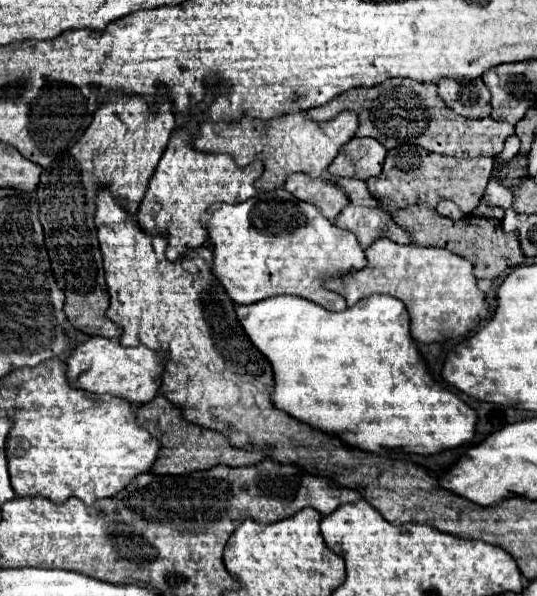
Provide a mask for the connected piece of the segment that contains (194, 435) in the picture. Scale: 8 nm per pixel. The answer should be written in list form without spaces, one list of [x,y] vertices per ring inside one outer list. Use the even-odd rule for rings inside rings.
[[[156,395],[152,401],[140,405],[136,415],[138,415],[136,417],[138,425],[148,429],[150,435],[160,441],[160,453],[158,453],[158,459],[154,461],[154,465],[150,467],[150,473],[182,475],[182,473],[192,473],[192,471],[200,471],[200,469],[210,469],[220,463],[230,465],[230,467],[242,467],[242,465],[254,465],[264,459],[264,455],[258,451],[244,451],[244,449],[232,447],[228,443],[228,439],[222,437],[222,433],[218,433],[218,431],[204,429],[204,427],[184,421],[180,415],[180,409],[174,407],[170,401],[166,401],[166,397],[162,397],[162,395]]]

